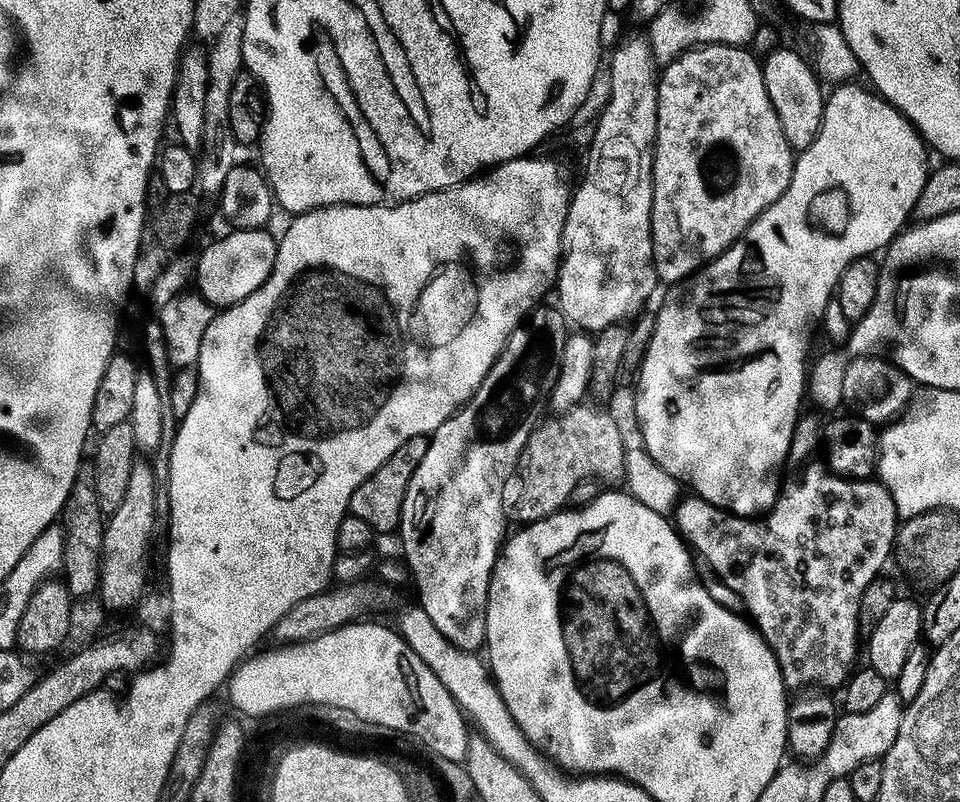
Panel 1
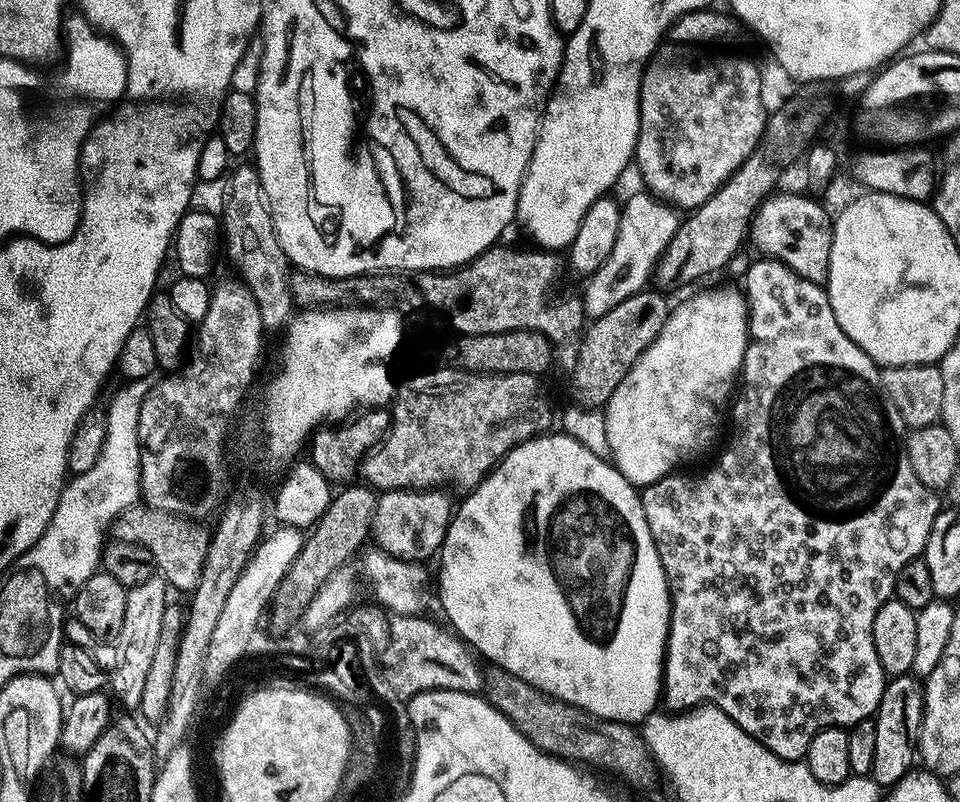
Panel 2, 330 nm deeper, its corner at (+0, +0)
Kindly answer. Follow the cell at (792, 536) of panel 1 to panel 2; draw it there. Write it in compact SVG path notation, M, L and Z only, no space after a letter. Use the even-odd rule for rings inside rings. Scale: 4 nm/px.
M756 258L756 261L754 261L754 262L753 262L753 264L752 264L752 265L750 265L750 266L749 266L749 268L748 268L748 273L746 273L746 274L745 274L745 276L744 276L744 284L743 284L743 283L742 283L742 291L743 291L743 293L744 293L744 295L745 295L745 297L746 297L746 299L747 299L747 302L748 302L748 350L747 350L747 352L746 352L746 354L745 354L745 355L744 355L744 366L743 366L743 369L742 369L742 383L741 383L741 384L740 384L740 385L739 385L739 388L738 388L738 395L737 395L737 396L736 396L736 397L735 397L735 400L734 400L734 403L733 403L733 404L732 404L732 405L731 405L731 408L730 408L730 416L731 416L731 412L732 412L732 437L730 437L730 438L729 438L729 440L728 440L728 449L726 449L726 450L725 450L725 452L724 452L724 453L722 453L722 454L721 454L721 456L720 456L720 461L718 461L718 462L717 462L717 464L716 464L716 465L714 465L714 466L713 466L713 468L708 468L708 469L706 469L706 470L705 470L705 472L696 472L696 473L694 473L694 474L693 474L693 476L680 476L680 475L681 475L681 474L669 474L669 475L667 475L667 476L663 476L663 478L661 478L661 479L660 479L660 480L655 480L655 481L654 481L654 483L653 483L653 484L649 484L649 485L647 485L647 487L645 487L645 488L644 488L644 489L643 489L643 491L641 491L641 492L640 492L640 501L641 501L641 502L642 502L642 510L643 510L643 511L644 511L644 513L645 513L645 514L646 514L646 526L650 526L650 534L651 534L651 535L652 535L652 537L653 537L653 538L654 538L654 546L655 546L655 547L656 547L656 549L657 549L657 550L658 550L658 558L659 558L659 559L660 559L660 561L661 561L661 562L662 562L662 570L663 570L663 571L664 571L664 573L665 573L665 574L666 574L666 578L667 578L667 579L668 579L668 593L669 593L669 594L670 594L670 598L671 598L671 599L672 599L672 613L671 613L671 614L670 614L670 626L669 626L669 627L668 627L668 644L667 644L667 645L666 645L666 646L665 646L665 647L664 647L664 686L663 686L663 689L662 689L662 704L663 704L663 707L664 707L664 708L665 708L665 709L667 709L667 711L668 711L668 712L669 712L669 713L672 713L672 714L673 714L673 713L683 713L683 712L686 712L686 711L687 711L687 710L689 710L689 709L691 709L691 708L696 708L696 707L698 707L698 706L700 706L700 705L701 705L701 704L714 704L714 705L716 705L716 706L718 706L718 707L720 707L720 708L721 708L721 709L722 709L722 710L723 710L723 711L725 711L725 712L726 712L726 714L728 714L728 715L729 715L729 716L730 716L730 718L732 718L732 719L733 719L733 720L734 720L734 722L736 722L736 723L737 723L737 724L738 724L738 726L740 726L740 727L741 727L741 728L742 728L742 730L744 730L744 731L745 731L745 732L746 732L746 734L748 734L748 735L752 735L752 736L753 736L753 738L755 738L755 739L756 739L756 740L760 740L760 742L761 742L761 744L762 744L762 746L764 746L764 747L766 747L766 748L769 748L769 749L770 749L770 750L771 750L771 751L772 751L772 752L773 752L773 753L774 753L774 754L776 754L776 755L777 755L777 756L778 756L778 758L780 758L780 759L784 759L784 760L789 760L789 761L803 761L803 760L804 760L804 759L805 759L805 757L807 757L807 754L808 754L808 747L809 747L809 746L810 746L810 742L811 742L811 741L812 741L812 739L813 739L813 738L814 738L814 734L818 734L818 733L819 733L819 732L821 732L821 731L822 731L822 729L823 729L823 728L835 728L835 727L837 727L837 726L851 726L851 725L854 725L854 724L857 724L857 723L858 723L858 722L862 722L862 721L863 721L863 720L866 720L866 719L869 719L869 718L872 718L872 717L875 717L875 715L876 715L876 711L877 711L877 710L878 710L878 706L879 706L879 705L880 705L880 703L881 703L881 702L882 702L882 694L883 694L883 693L884 693L884 686L885 686L885 683L886 683L886 673L885 673L885 670L884 670L884 667L883 667L883 666L882 666L882 662L878 662L878 650L874 650L874 618L875 618L875 617L876 617L876 615L877 615L877 614L878 614L878 610L882 610L882 606L883 606L883 605L884 605L884 604L885 604L885 603L886 603L886 602L887 602L887 600L890 600L890 599L893 599L893 596L894 596L894 593L895 593L895 591L896 591L896 579L897 579L897 578L898 578L898 570L902 570L902 566L906 566L906 562L910 562L910 561L911 561L911 560L915 560L915 559L917 559L917 557L919 557L919 556L920 556L920 555L921 555L921 553L923 553L923 550L924 550L924 547L925 547L925 546L926 546L926 542L927 542L927 541L928 541L928 535L929 535L929 534L930 534L930 530L931 530L931 529L932 529L932 527L933 527L933 526L934 526L934 518L935 518L935 517L936 517L936 514L937 514L937 511L938 511L938 505L936 505L936 496L937 496L937 493L936 493L936 492L935 492L935 491L933 491L933 489L930 489L930 488L927 488L927 487L926 487L926 486L922 486L922 482L918 482L918 474L914 474L914 466L910 466L910 454L909 454L909 453L908 453L908 441L907 441L907 439L906 439L906 425L905 425L905 422L904 422L904 419L903 419L903 418L902 418L902 414L898 414L898 406L894 406L894 402L893 402L893 401L892 401L892 399L891 399L891 398L890 398L890 397L889 397L889 396L888 396L888 391L887 391L887 390L886 390L886 386L885 386L885 385L884 385L884 383L883 383L883 382L882 382L882 368L881 368L881 365L879 365L879 364L877 364L877 363L876 363L876 361L875 361L875 360L872 360L872 359L870 359L870 358L869 358L869 357L868 357L868 355L867 355L867 354L866 354L866 350L862 350L862 349L861 349L861 348L860 348L860 347L859 347L859 346L857 346L857 344L855 344L855 342L854 342L854 341L853 341L853 340L852 340L852 339L850 339L850 337L849 337L849 336L848 336L848 335L846 335L846 334L845 334L845 332L844 332L844 331L843 331L843 330L842 330L842 326L838 326L838 318L834 318L834 310L833 310L833 309L832 309L832 307L831 307L831 306L830 306L830 298L829 298L829 297L828 297L828 294L827 294L827 291L825 291L825 289L824 289L824 288L823 288L823 287L821 287L821 285L818 285L818 284L815 284L815 283L814 283L814 282L810 282L810 281L809 281L809 280L807 280L807 279L806 279L806 278L802 278L802 277L801 277L801 276L799 276L799 275L798 275L798 274L794 274L794 270L790 270L790 269L789 269L789 268L787 268L787 267L786 267L786 266L785 266L785 264L783 264L783 263L782 263L782 262L778 262L778 261L777 261L777 260L769 260L769 259L767 259L767 258Z

